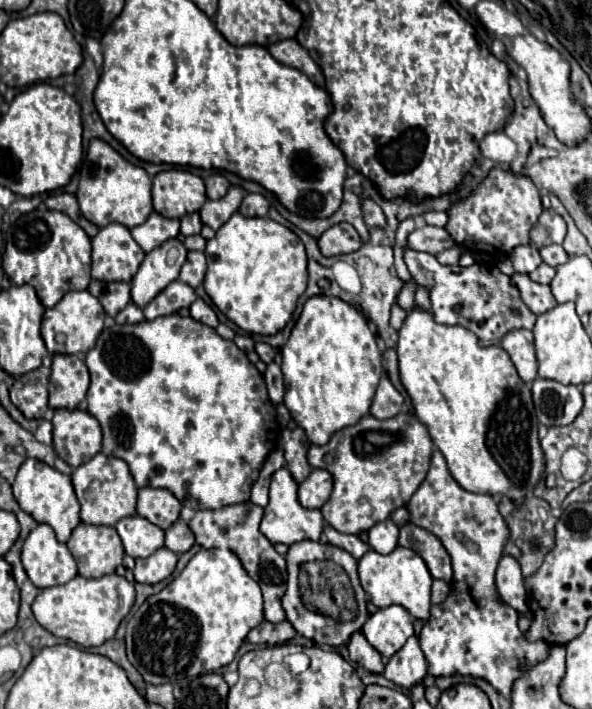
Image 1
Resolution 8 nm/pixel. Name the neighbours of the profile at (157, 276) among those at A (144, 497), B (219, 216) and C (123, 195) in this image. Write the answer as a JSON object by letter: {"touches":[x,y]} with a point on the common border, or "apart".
{"A":"apart","B":"apart","C":"apart"}

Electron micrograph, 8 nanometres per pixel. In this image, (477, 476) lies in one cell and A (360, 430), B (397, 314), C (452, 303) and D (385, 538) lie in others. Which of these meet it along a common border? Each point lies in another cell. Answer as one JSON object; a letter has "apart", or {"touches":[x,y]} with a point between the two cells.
{"A":{"touches":[426,428]},"B":{"touches":[403,322]},"C":{"touches":[465,327]},"D":"apart"}

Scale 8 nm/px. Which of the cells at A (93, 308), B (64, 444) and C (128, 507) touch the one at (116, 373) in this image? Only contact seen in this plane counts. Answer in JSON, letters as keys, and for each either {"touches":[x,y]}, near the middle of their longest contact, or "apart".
{"A":{"touches":[97,339]},"B":{"touches":[99,425]},"C":{"touches":[127,465]}}

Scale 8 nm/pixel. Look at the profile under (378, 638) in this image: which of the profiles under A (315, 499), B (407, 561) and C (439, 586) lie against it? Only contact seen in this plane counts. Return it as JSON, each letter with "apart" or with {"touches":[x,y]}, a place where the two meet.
{"A":"apart","B":{"touches":[399,605]},"C":"apart"}

